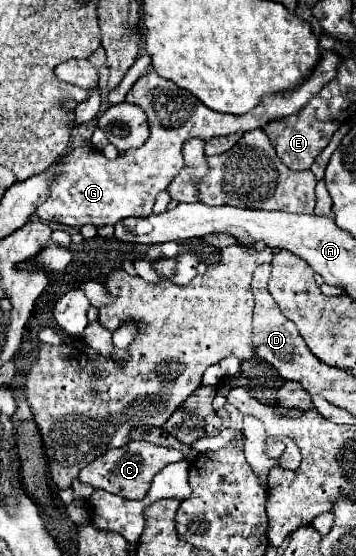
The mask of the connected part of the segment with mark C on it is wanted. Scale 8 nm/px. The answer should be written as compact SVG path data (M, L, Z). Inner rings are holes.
M128 442L120 448L112 448L108 450L104 456L96 458L94 462L90 462L86 468L80 470L80 480L94 486L94 488L102 488L108 490L112 494L118 494L122 498L144 498L144 494L150 488L152 478L170 462L180 462L184 456L178 450L172 448L162 448L156 446L152 442Z

